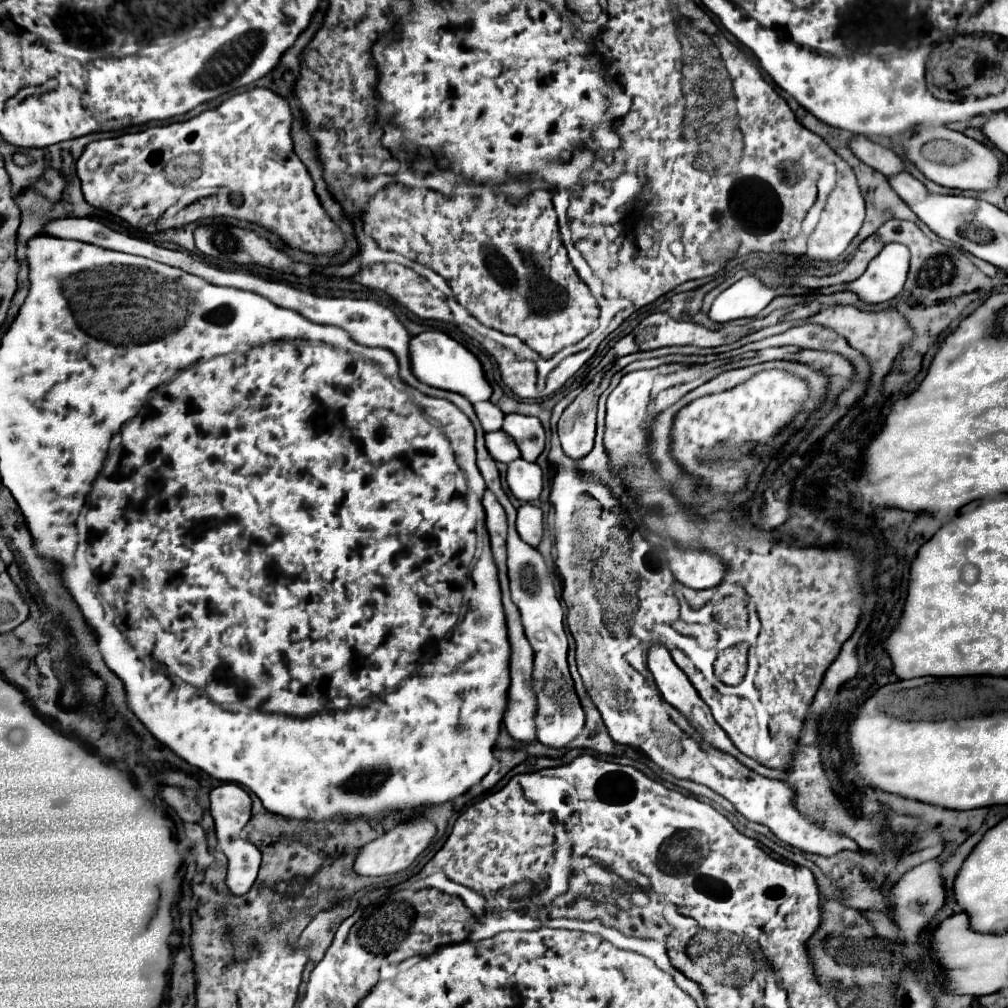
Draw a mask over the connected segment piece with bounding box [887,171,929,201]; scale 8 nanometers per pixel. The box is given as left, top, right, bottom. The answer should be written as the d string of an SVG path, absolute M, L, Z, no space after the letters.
M899 173L899 175L889 175L887 177L891 189L903 199L903 201L911 201L911 199L919 199L919 195L927 195L929 191L925 189L923 183L919 183L915 177L911 177L909 173Z

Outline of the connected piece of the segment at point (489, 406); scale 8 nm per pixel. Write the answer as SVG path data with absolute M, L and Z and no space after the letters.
M479 401L473 405L475 407L475 413L481 421L481 427L489 433L489 431L499 431L501 425L503 425L503 411L493 405L491 401Z

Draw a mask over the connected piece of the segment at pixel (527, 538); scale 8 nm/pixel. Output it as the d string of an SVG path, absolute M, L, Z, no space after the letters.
M523 503L517 509L517 531L525 543L537 547L543 539L543 513L531 503Z

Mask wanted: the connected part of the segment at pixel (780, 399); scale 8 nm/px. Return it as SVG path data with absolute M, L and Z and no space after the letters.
M777 369L761 371L735 389L701 397L683 407L673 427L671 451L691 475L703 475L701 481L715 493L735 493L743 489L753 467L753 449L767 445L767 441L795 417L807 395L807 383L801 377Z

